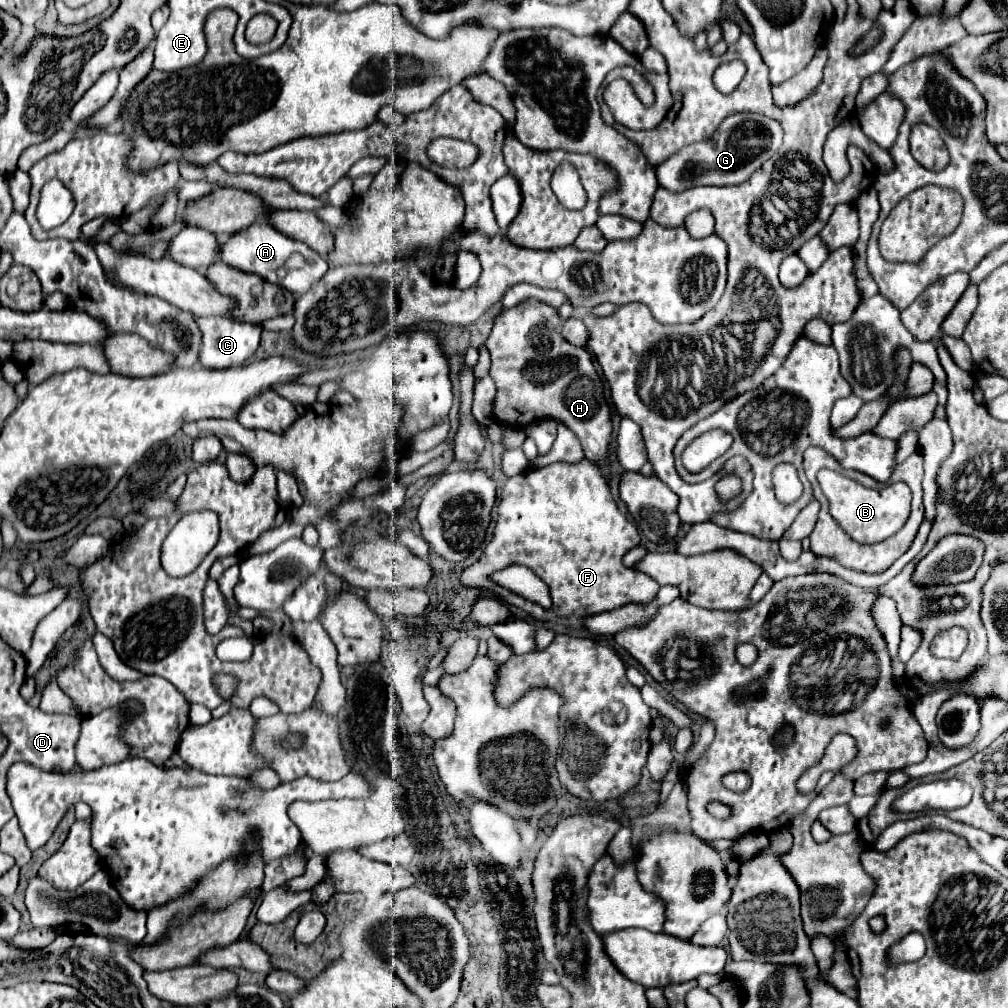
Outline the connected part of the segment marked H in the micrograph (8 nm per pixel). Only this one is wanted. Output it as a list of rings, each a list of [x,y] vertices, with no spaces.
[[[525,300],[519,306],[505,308],[499,312],[499,316],[495,318],[493,332],[485,342],[491,352],[489,376],[497,384],[497,394],[493,400],[493,418],[513,428],[529,426],[531,422],[541,418],[553,418],[565,424],[579,438],[587,460],[601,464],[605,460],[611,436],[611,410],[605,400],[605,384],[597,376],[589,352],[563,340],[561,326],[563,320],[559,318],[557,310],[539,300]]]

